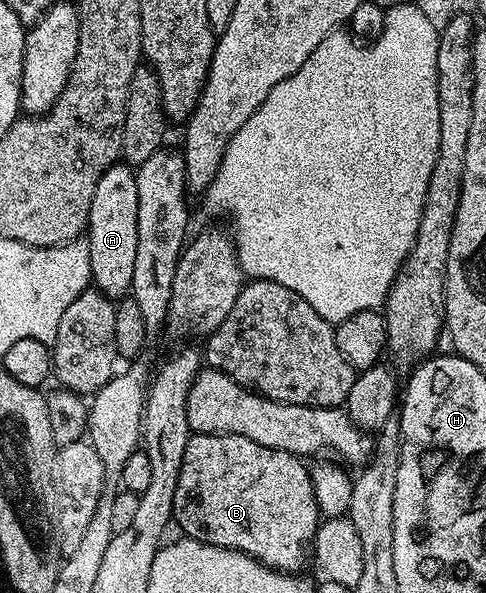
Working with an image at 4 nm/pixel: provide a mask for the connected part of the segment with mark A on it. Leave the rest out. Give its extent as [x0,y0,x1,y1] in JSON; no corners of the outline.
[85,163,137,299]

